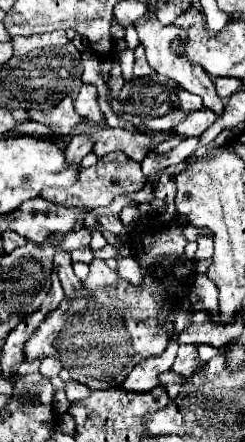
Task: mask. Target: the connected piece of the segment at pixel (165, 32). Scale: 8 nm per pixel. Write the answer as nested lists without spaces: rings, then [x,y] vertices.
[[[142,17],[140,21],[136,21],[136,31],[138,31],[140,43],[142,43],[144,49],[146,49],[146,59],[148,59],[150,67],[152,67],[156,73],[160,73],[160,75],[164,75],[164,77],[168,77],[168,79],[172,79],[172,81],[176,81],[184,91],[200,95],[200,97],[202,97],[202,103],[204,103],[204,109],[214,111],[216,117],[220,117],[220,115],[224,113],[224,101],[218,97],[218,93],[216,93],[216,89],[214,89],[214,83],[212,83],[212,79],[206,75],[206,71],[204,71],[202,67],[198,67],[196,63],[190,63],[190,61],[186,61],[186,59],[182,59],[182,57],[176,57],[176,55],[170,51],[170,43],[172,43],[174,37],[186,37],[186,35],[182,35],[182,29],[178,29],[178,27],[174,27],[174,25],[166,25],[166,27],[164,27],[164,25],[158,23],[158,19],[146,19],[146,17]]]

